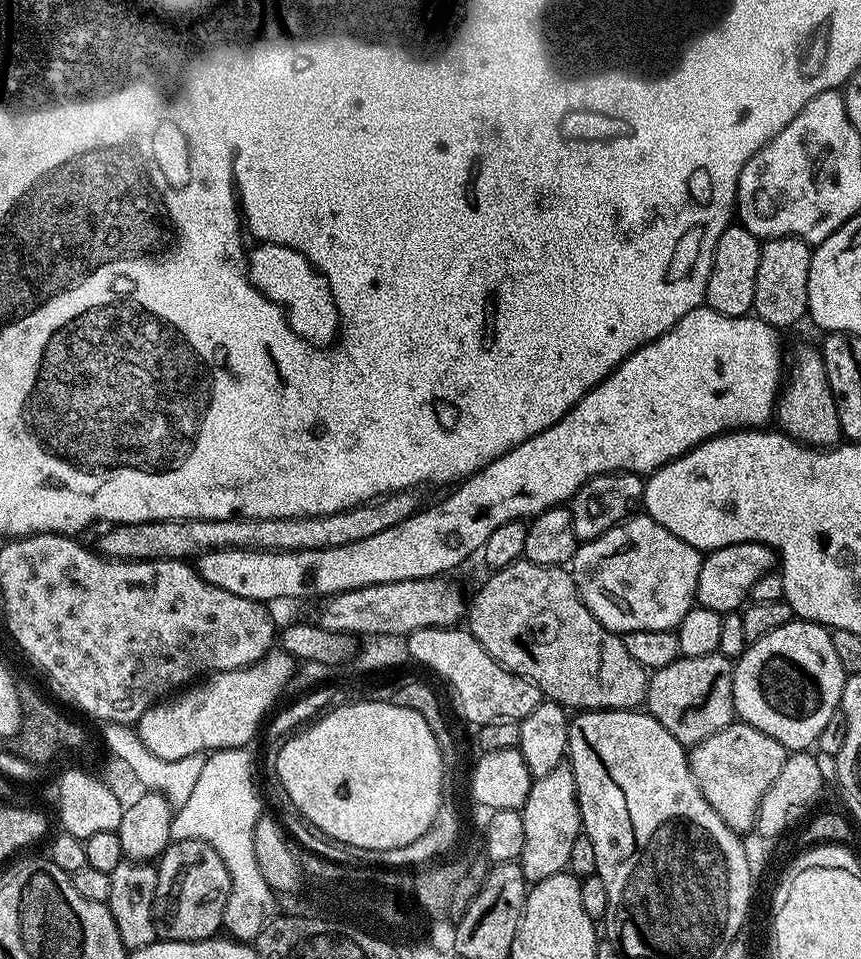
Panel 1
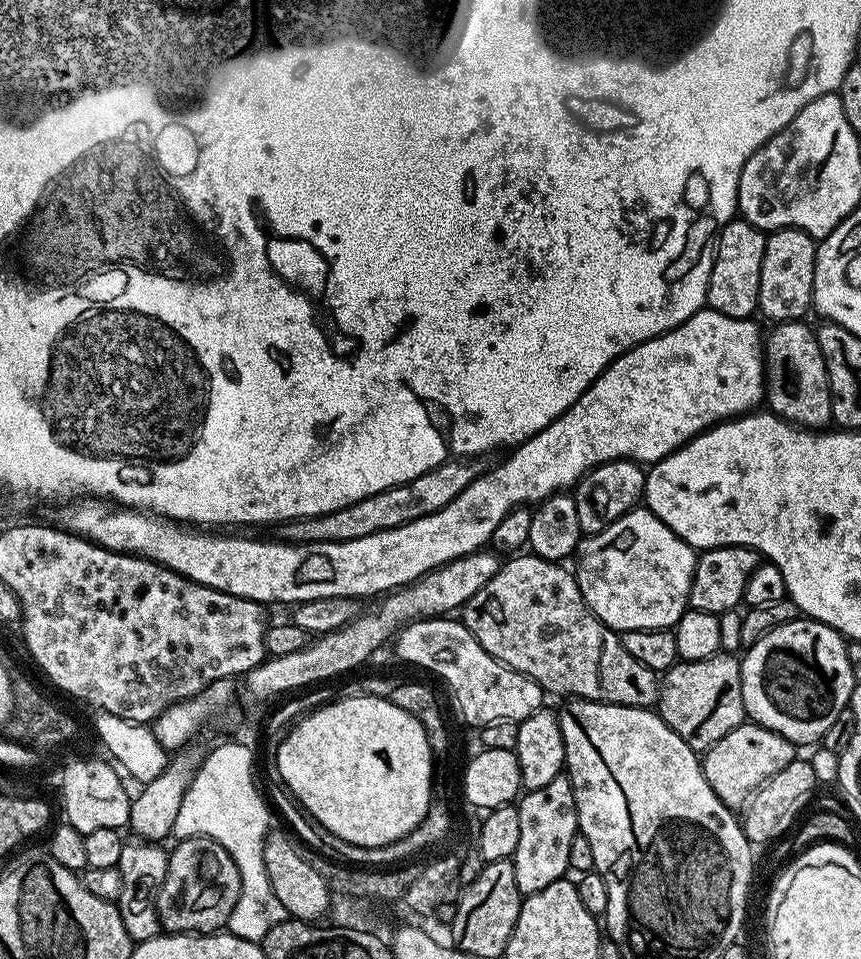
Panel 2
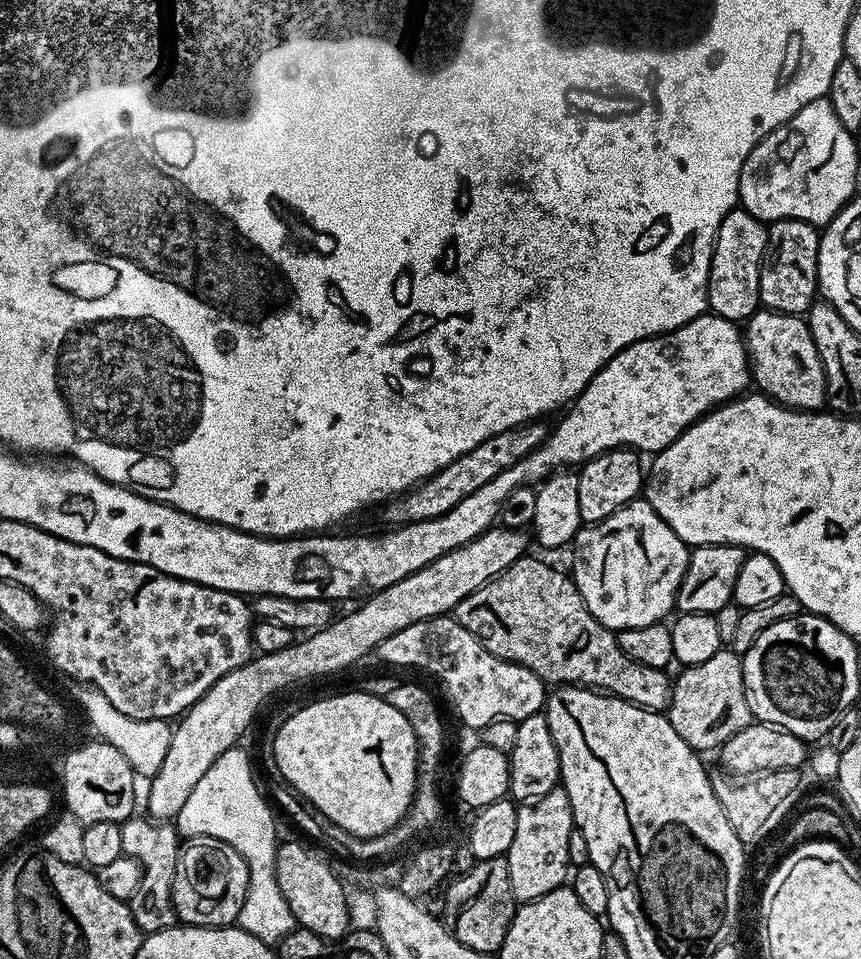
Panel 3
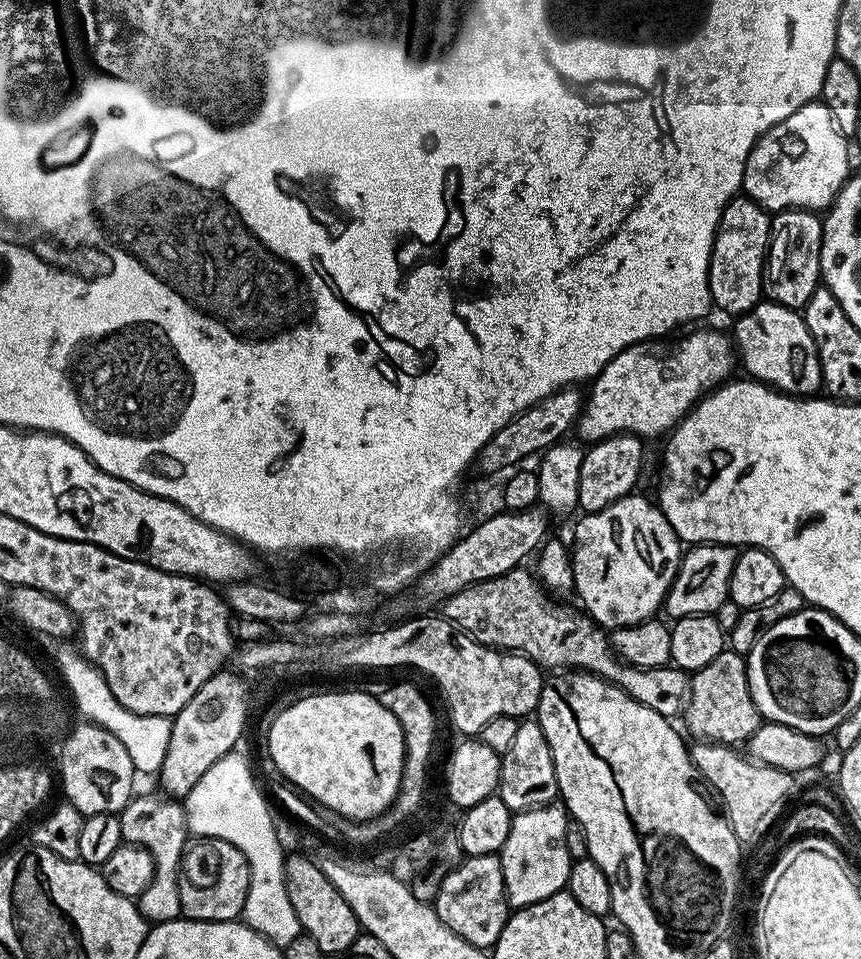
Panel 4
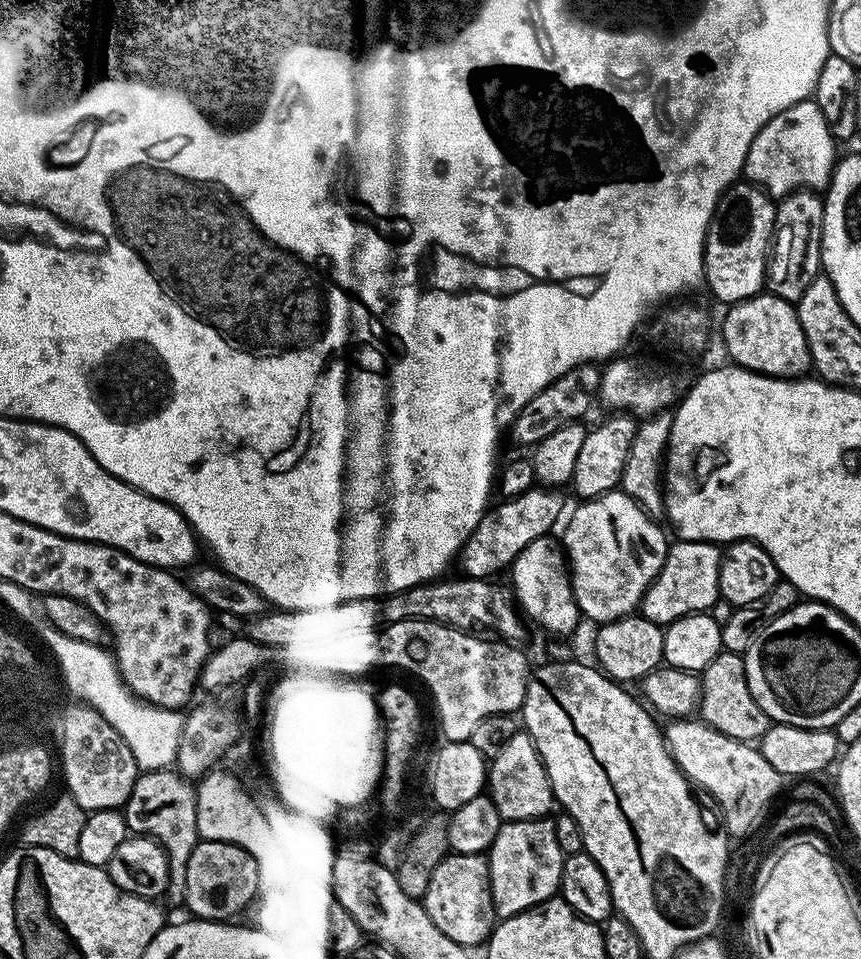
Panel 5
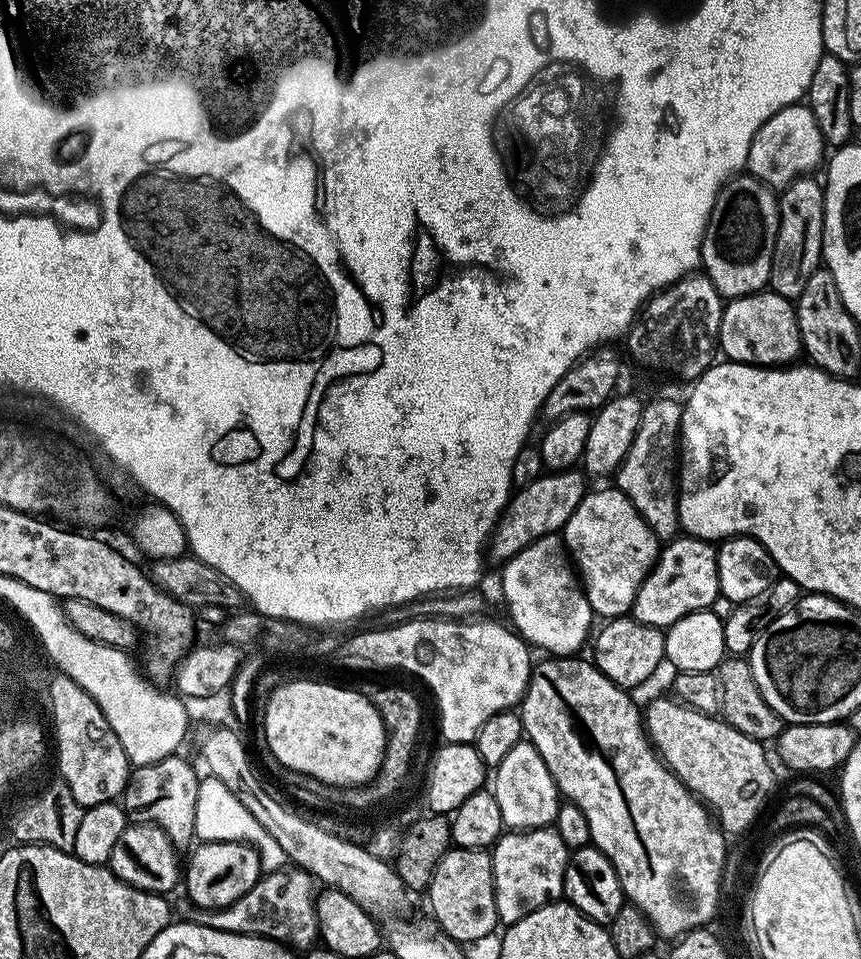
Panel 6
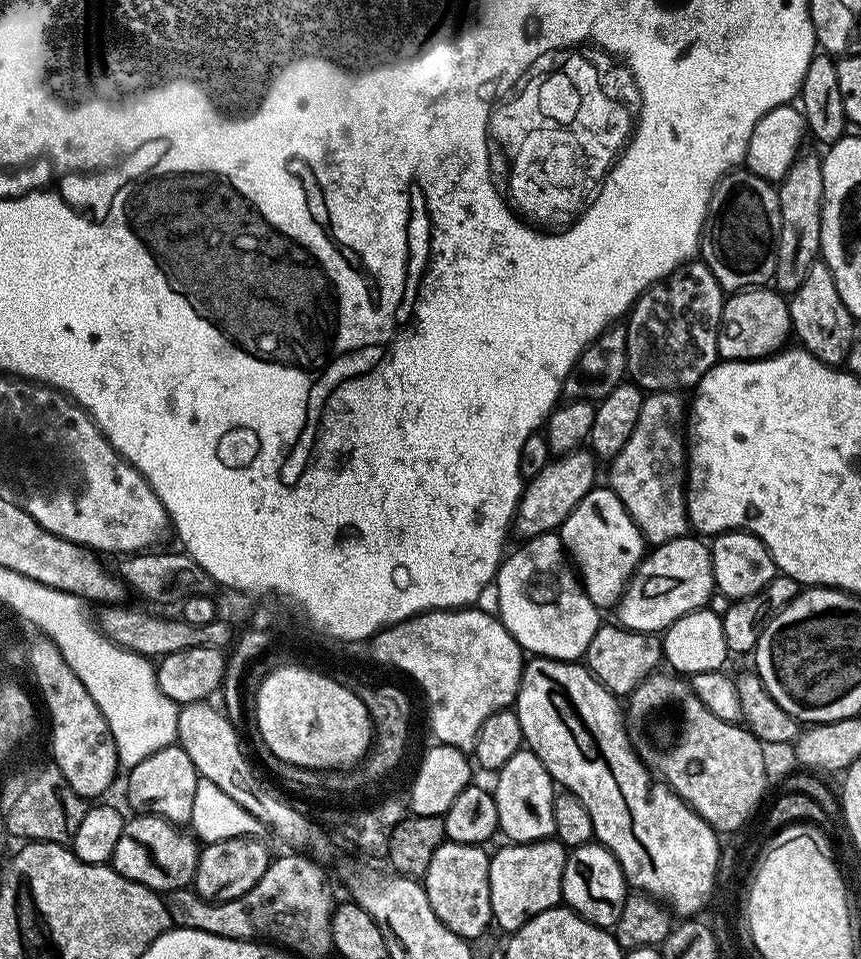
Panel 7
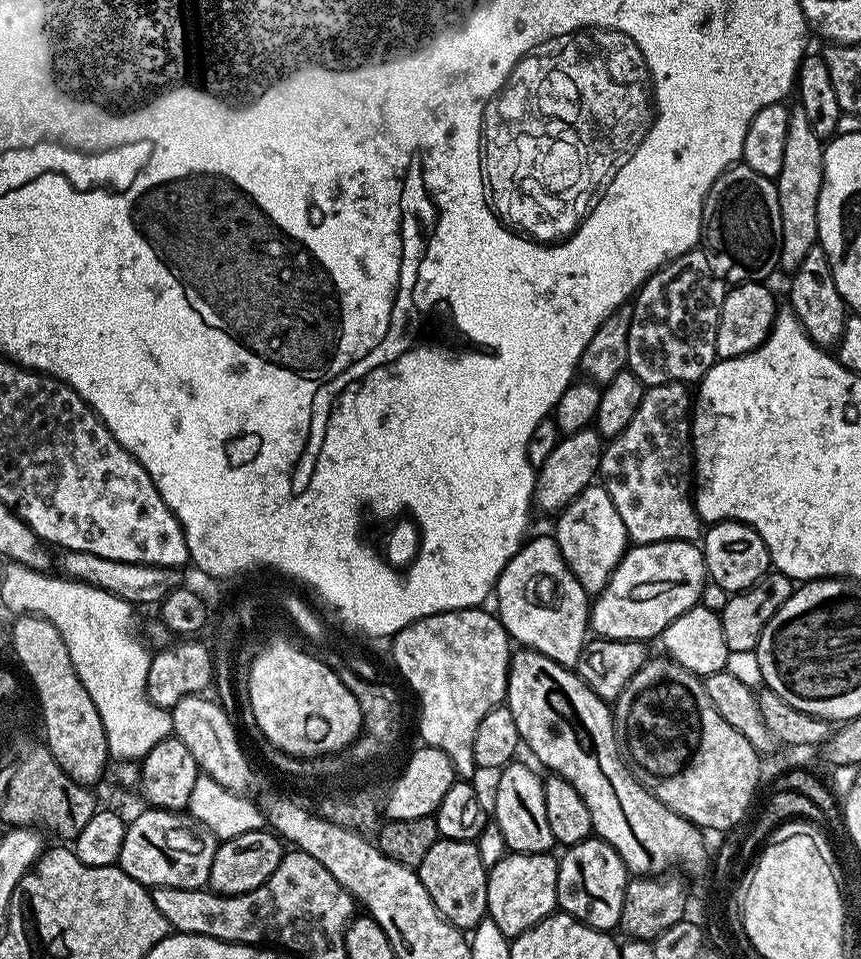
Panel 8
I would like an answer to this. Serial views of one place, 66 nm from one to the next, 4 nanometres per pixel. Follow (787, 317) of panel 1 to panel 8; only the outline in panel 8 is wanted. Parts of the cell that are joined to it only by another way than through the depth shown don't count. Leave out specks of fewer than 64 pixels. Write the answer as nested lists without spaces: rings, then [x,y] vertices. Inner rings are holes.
[[[799,102],[793,103],[788,108],[788,129],[786,130],[786,150],[782,150],[782,170],[774,178],[776,181],[776,189],[778,190],[778,206],[782,214],[782,238],[780,239],[780,268],[785,273],[791,274],[795,272],[798,266],[802,266],[802,258],[806,258],[806,254],[818,244],[818,194],[822,190],[822,178],[824,177],[824,146],[825,141],[818,135],[814,134],[813,128],[810,127],[810,121],[806,118],[806,110],[802,110]]]

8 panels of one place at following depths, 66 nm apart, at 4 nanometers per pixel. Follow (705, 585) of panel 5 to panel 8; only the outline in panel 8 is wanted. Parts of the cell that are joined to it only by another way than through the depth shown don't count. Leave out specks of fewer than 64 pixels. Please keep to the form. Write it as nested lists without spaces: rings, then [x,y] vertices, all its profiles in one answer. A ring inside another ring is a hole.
[[[667,540],[629,547],[612,572],[607,586],[595,593],[588,623],[601,640],[652,642],[686,610],[701,603],[706,583],[704,549],[691,540]]]

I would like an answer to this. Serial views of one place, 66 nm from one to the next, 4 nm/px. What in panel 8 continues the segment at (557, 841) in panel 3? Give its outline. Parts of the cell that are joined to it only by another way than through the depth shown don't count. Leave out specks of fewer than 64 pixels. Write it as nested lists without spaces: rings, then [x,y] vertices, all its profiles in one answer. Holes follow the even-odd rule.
[[[508,852],[496,865],[488,869],[487,917],[494,920],[502,934],[515,938],[557,911],[557,894],[558,860],[555,855],[547,852]]]

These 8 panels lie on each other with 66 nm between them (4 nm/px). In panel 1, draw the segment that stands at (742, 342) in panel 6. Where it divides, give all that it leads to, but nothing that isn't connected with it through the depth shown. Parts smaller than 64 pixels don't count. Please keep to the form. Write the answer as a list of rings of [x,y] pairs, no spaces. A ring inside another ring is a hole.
[[[800,344],[786,356],[786,379],[776,401],[774,420],[779,431],[810,448],[834,448],[841,443],[842,433],[838,422],[838,406],[830,390],[824,365],[824,353],[812,344]]]

